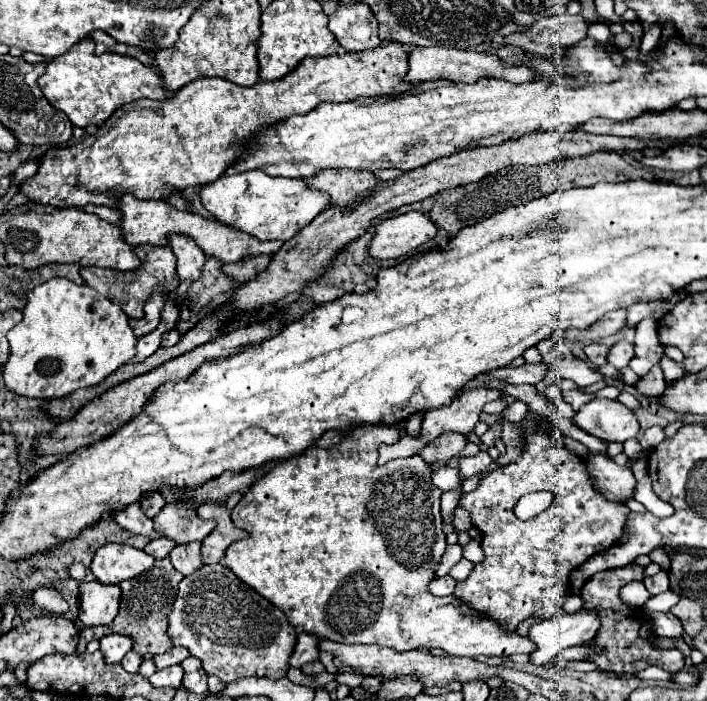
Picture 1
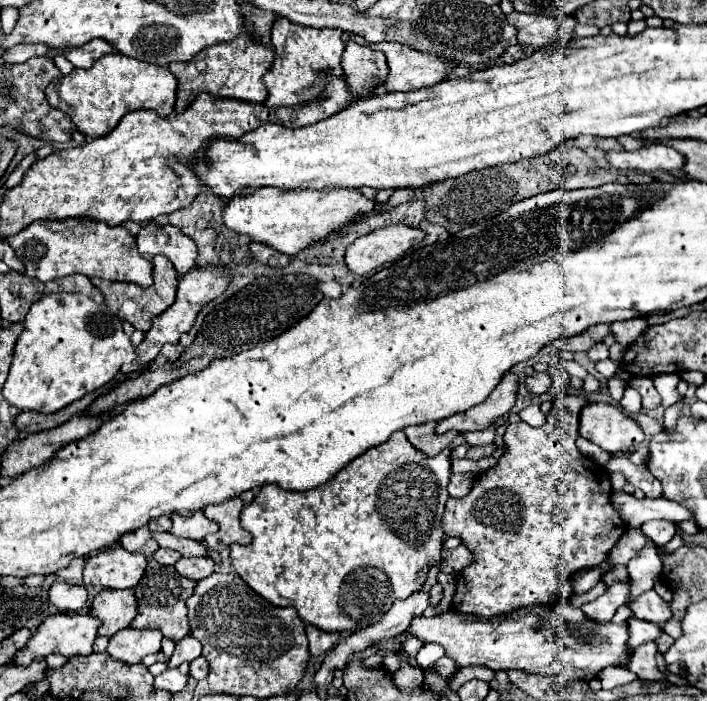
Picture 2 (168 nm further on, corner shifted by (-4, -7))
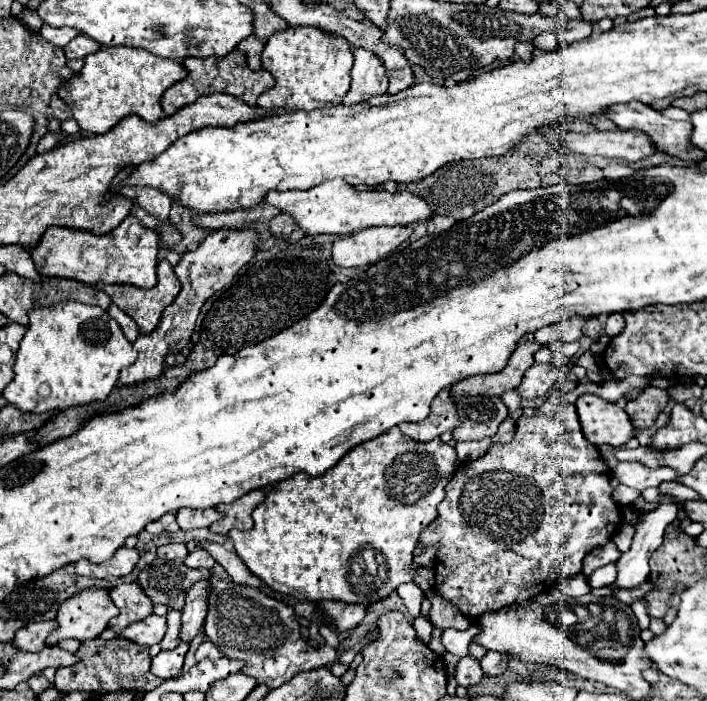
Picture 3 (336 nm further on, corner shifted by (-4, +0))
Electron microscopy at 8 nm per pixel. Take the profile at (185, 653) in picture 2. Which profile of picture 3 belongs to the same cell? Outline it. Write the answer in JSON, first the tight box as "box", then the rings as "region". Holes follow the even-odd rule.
{"box":[181,581,209,643],"region":[[[197,581],[187,591],[185,607],[183,607],[183,629],[181,639],[183,643],[189,643],[201,629],[203,619],[207,615],[207,595],[209,595],[209,581]]]}

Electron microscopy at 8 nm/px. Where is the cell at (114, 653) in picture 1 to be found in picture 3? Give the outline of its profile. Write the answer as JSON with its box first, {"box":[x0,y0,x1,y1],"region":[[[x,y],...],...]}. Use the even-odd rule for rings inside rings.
{"box":[121,613,167,647],"region":[[[153,613],[147,619],[123,629],[121,637],[127,637],[127,639],[139,643],[139,645],[151,647],[153,643],[161,643],[165,631],[167,631],[167,619]]]}

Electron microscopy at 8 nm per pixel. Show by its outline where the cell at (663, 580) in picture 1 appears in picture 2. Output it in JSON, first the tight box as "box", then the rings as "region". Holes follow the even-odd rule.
{"box":[633,590,671,626],"region":[[[649,590],[645,594],[641,594],[635,602],[633,602],[633,614],[635,618],[641,618],[645,622],[657,624],[657,626],[665,626],[665,622],[671,618],[671,608],[669,602],[665,602],[655,590]]]}

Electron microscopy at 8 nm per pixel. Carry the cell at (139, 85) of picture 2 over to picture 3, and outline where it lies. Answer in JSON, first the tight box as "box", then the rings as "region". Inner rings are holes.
{"box":[59,47,187,135],"region":[[[101,47],[97,53],[85,57],[79,75],[59,87],[59,97],[71,107],[73,117],[83,131],[103,135],[127,115],[137,115],[143,121],[161,119],[163,109],[159,101],[163,91],[185,77],[187,69],[181,63],[157,57],[145,49]]]}

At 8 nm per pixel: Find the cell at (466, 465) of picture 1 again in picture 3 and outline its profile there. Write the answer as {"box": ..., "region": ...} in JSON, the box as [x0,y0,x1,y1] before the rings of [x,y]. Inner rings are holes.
{"box":[453,395,507,441],"region":[[[463,395],[457,399],[459,425],[453,429],[457,441],[479,441],[483,437],[493,437],[507,417],[507,407],[499,397],[483,395]]]}

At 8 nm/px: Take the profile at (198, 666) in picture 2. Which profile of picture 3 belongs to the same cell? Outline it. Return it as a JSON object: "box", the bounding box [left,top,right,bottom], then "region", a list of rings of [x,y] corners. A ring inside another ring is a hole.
{"box":[197,641,225,661],"region":[[[203,641],[201,645],[199,645],[199,649],[197,649],[197,661],[201,661],[201,659],[205,659],[205,657],[209,657],[209,659],[219,659],[219,657],[225,657],[223,653],[221,653],[221,649],[215,645],[215,643],[211,643],[211,641]]]}

